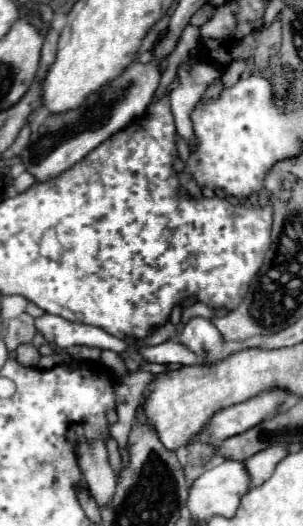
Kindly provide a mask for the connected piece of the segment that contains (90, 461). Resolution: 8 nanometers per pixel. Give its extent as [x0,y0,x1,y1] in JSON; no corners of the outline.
[78,439,116,505]

